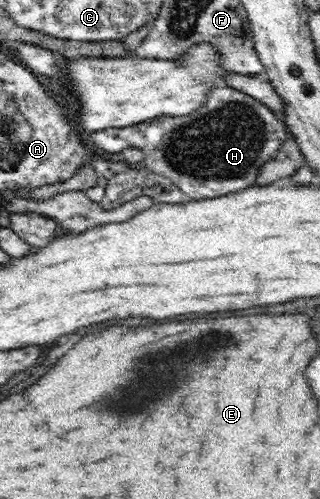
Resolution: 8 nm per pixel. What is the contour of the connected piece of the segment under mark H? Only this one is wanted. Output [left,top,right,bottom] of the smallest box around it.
[92,85,289,201]

